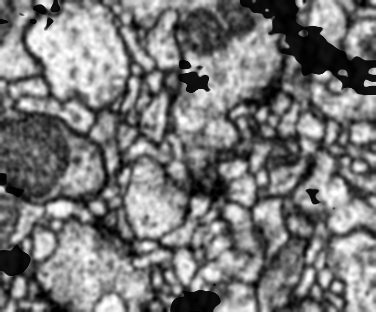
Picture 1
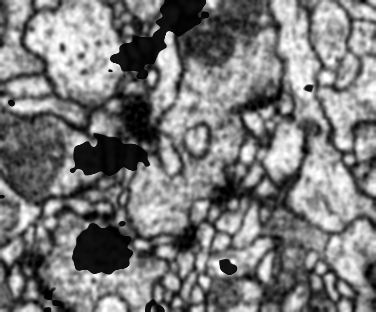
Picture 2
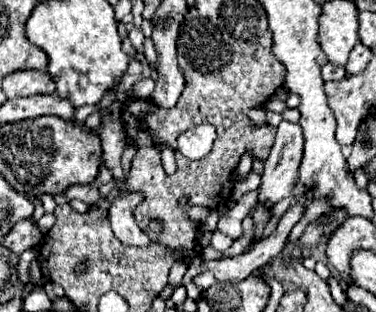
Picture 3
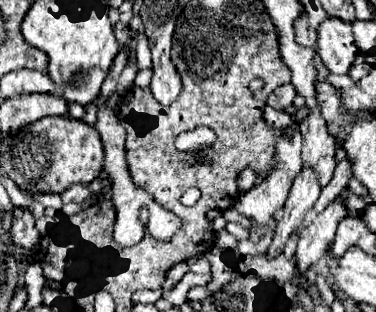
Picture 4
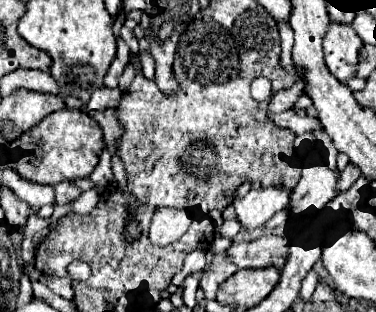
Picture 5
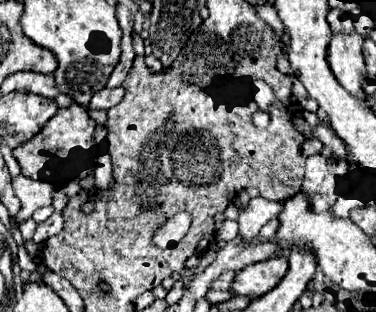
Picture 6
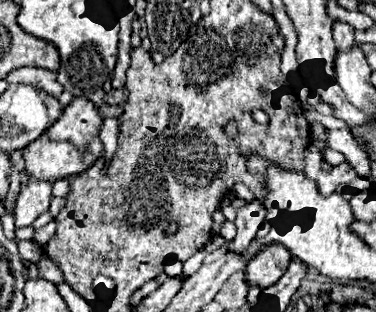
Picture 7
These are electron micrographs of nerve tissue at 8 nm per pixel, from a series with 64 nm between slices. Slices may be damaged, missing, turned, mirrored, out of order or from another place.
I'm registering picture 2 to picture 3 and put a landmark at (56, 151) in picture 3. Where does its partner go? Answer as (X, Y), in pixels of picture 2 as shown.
(59, 149)

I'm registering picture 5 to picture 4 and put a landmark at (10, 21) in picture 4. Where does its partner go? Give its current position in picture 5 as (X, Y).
(9, 25)

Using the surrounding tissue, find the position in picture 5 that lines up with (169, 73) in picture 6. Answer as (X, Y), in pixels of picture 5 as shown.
(168, 70)

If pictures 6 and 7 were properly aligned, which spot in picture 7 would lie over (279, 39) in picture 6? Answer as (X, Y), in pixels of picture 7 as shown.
(281, 37)

